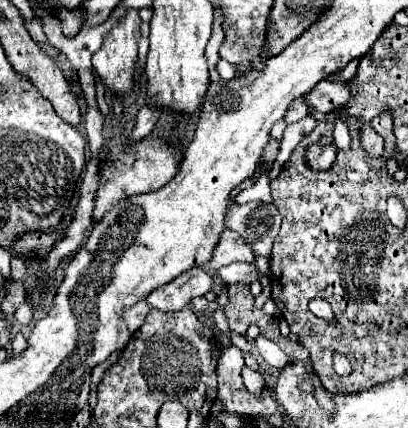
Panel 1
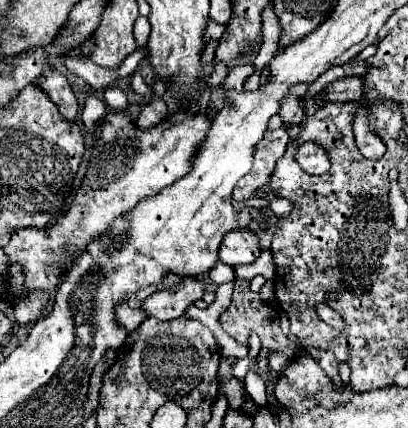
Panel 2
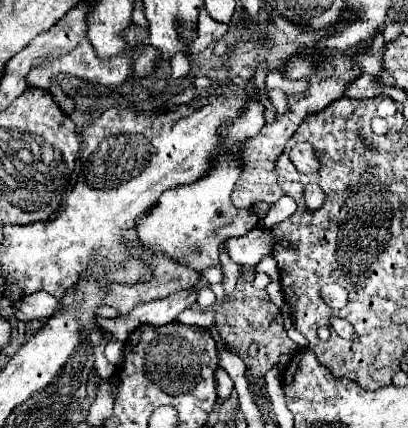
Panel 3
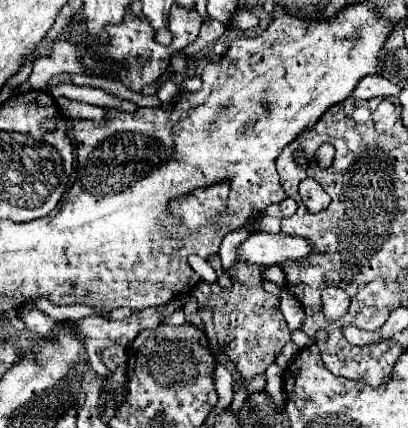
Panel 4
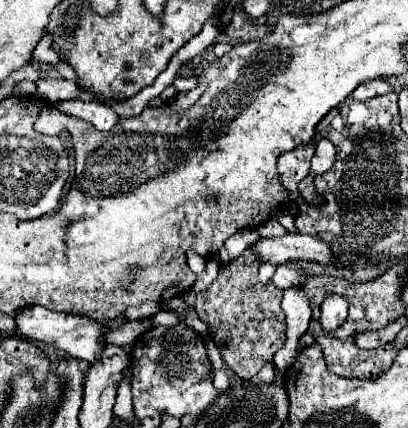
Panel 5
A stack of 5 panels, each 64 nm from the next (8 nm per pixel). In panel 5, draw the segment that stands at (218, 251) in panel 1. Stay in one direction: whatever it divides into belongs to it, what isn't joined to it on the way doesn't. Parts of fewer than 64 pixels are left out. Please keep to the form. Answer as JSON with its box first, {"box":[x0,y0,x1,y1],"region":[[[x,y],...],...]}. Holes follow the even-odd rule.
{"box":[250,234,334,264],"region":[[[284,234],[278,238],[260,238],[250,246],[260,262],[284,264],[290,260],[312,260],[320,264],[334,264],[332,250],[326,242],[306,234]]]}

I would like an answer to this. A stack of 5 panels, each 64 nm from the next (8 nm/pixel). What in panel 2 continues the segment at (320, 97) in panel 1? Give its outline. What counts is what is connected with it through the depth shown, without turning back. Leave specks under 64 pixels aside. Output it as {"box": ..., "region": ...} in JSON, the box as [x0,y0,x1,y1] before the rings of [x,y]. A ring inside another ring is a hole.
{"box":[324,76,362,104],"region":[[[346,76],[340,78],[332,84],[326,86],[328,88],[328,96],[324,96],[324,104],[326,102],[358,102],[362,98],[362,78],[356,76]]]}

